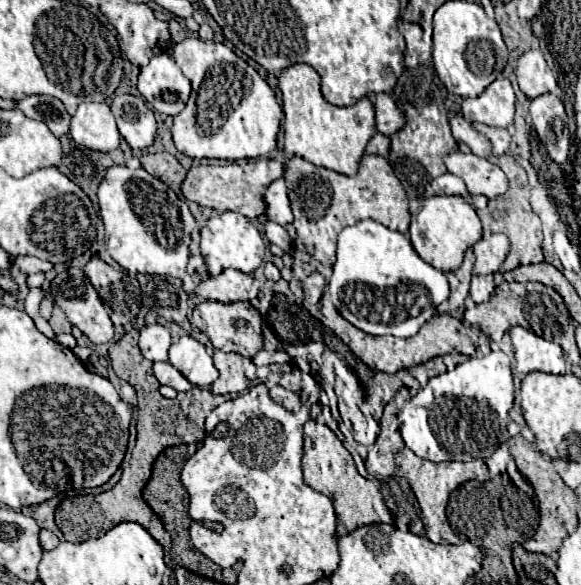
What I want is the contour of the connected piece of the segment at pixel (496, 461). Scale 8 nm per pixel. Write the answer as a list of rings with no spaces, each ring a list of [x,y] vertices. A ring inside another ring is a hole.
[[[502,443],[498,449],[485,461],[490,474],[494,479],[501,474],[507,473],[508,469],[517,469],[506,443]],[[501,471],[501,473],[499,473]]]

